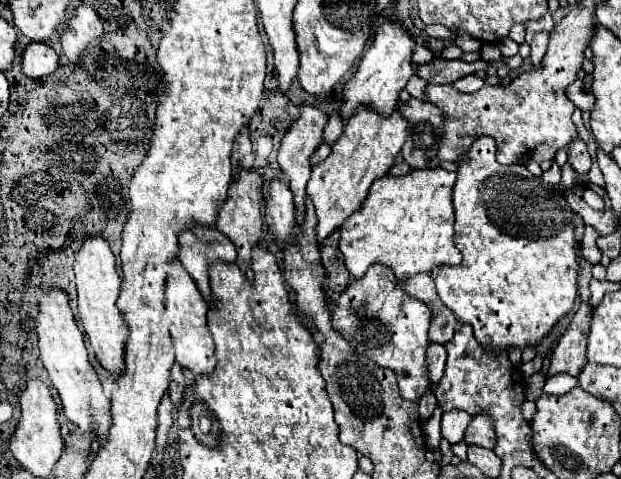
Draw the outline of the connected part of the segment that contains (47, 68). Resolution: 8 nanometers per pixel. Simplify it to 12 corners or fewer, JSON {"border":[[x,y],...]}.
{"border":[[29,43],[21,73],[29,79],[51,75],[57,53],[45,43]]}

